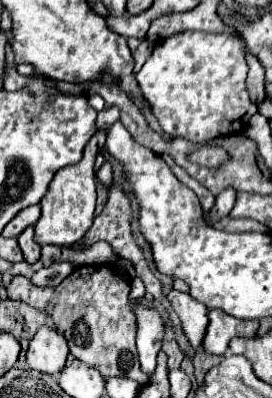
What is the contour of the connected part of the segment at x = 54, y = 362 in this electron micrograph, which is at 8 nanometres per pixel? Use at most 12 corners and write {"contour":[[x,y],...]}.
{"contour":[[44,327],[30,341],[26,363],[42,373],[64,369],[68,345]]}

